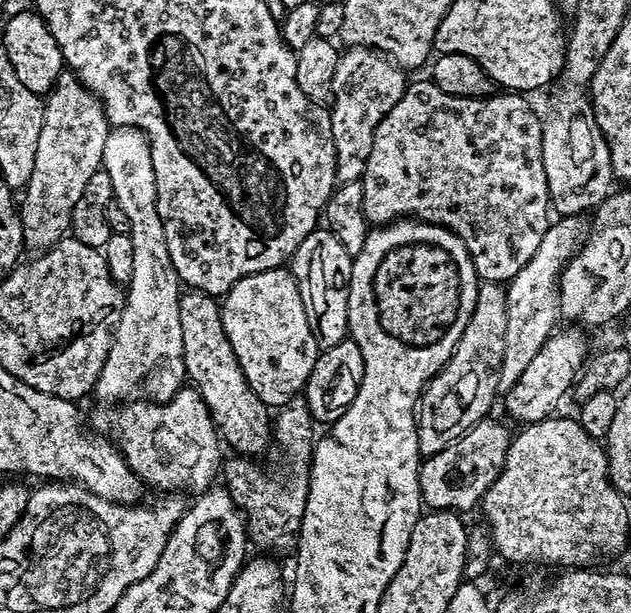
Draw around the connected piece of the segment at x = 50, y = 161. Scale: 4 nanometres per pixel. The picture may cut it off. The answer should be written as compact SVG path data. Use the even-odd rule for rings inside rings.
M63 71L45 94L36 163L32 163L32 175L20 197L22 244L27 250L48 250L70 233L72 207L76 207L88 179L102 168L104 139L111 128L98 96L74 73Z

